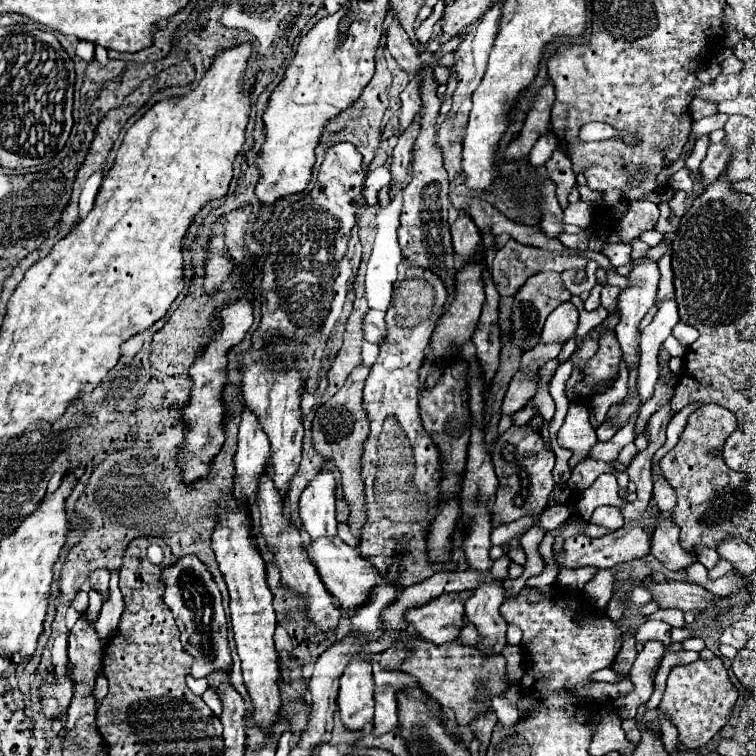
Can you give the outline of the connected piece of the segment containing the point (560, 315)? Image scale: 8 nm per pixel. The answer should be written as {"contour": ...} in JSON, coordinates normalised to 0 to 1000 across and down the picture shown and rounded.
{"contour":[[[741,401],[741,406],[735,406],[735,411],[730,411],[730,417],[722,422],[720,438],[717,438],[717,451],[751,451],[759,440],[762,440],[762,430],[765,430],[765,409],[762,403],[754,401]]]}

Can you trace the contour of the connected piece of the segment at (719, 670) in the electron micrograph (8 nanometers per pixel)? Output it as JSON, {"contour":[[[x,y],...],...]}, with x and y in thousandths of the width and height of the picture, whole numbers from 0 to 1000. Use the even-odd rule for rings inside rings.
{"contour":[[[944,869],[939,874],[923,872],[913,880],[892,882],[886,888],[873,938],[881,940],[886,954],[897,962],[899,980],[910,991],[923,991],[931,988],[960,959],[974,925],[976,914],[963,898],[963,885],[958,882],[955,869]]]}

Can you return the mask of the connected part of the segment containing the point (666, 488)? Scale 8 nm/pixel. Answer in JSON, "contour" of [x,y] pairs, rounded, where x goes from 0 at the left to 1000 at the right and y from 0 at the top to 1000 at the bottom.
{"contour":[[[873,631],[870,636],[865,636],[865,652],[868,652],[868,660],[870,660],[870,671],[873,673],[889,676],[894,671],[892,647],[886,644],[886,639],[878,631]]]}

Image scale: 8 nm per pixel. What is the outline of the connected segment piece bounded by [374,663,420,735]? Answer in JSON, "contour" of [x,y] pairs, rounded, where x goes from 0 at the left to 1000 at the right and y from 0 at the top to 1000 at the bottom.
{"contour":[[[500,877],[495,880],[495,903],[497,903],[497,946],[495,946],[495,972],[513,970],[526,962],[526,927],[524,919],[540,909],[553,909],[550,896],[534,888],[513,888]]]}

